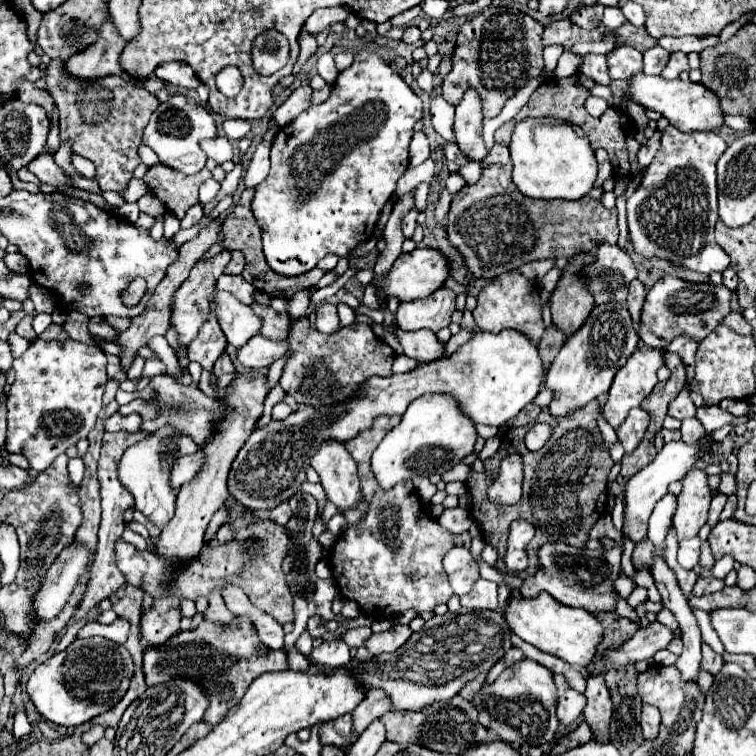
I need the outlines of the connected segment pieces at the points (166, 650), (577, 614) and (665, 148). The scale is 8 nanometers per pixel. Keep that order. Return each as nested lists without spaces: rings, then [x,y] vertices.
[[[238,618],[236,622],[226,626],[222,624],[222,632],[220,632],[220,624],[204,620],[200,626],[188,632],[178,632],[176,636],[172,636],[172,640],[162,644],[160,648],[146,648],[142,670],[148,686],[164,684],[180,678],[196,680],[210,700],[210,706],[204,712],[204,722],[216,726],[228,714],[230,706],[242,700],[246,688],[256,676],[264,672],[278,672],[288,668],[286,652],[270,650],[268,654],[258,654],[256,652],[258,646],[260,646],[258,634],[248,618]]]
[[[540,592],[540,596],[534,598],[512,596],[502,614],[510,630],[522,640],[536,646],[542,652],[562,658],[564,662],[576,668],[586,668],[594,660],[596,646],[602,640],[602,624],[596,620],[594,614],[584,612],[580,608],[568,608],[558,600],[552,600],[552,596],[548,596],[546,592]]]
[[[666,126],[662,132],[662,146],[656,152],[652,164],[646,168],[644,182],[626,200],[628,208],[628,230],[634,252],[652,260],[664,258],[672,264],[690,268],[694,272],[722,272],[730,264],[730,256],[714,240],[714,224],[718,220],[716,204],[716,162],[724,154],[726,144],[716,132],[702,134],[682,134],[674,126]]]

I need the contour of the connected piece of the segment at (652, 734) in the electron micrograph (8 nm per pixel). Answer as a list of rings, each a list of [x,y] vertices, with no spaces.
[[[644,704],[642,706],[642,714],[640,714],[640,726],[642,726],[644,738],[656,738],[658,726],[660,726],[660,712],[658,712],[658,708],[652,708],[652,706]]]

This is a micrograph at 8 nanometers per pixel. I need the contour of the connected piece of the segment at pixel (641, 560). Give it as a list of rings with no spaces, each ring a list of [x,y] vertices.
[[[646,540],[646,542],[642,542],[642,544],[638,544],[636,548],[634,548],[634,554],[632,554],[632,562],[634,562],[634,566],[650,566],[652,564],[652,544]]]

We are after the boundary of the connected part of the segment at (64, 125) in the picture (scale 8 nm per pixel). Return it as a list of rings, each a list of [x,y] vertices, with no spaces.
[[[52,60],[46,70],[46,90],[54,98],[58,110],[60,110],[60,140],[72,142],[72,152],[86,156],[96,164],[96,180],[102,190],[112,192],[124,192],[128,182],[132,180],[134,168],[140,164],[140,156],[136,148],[142,142],[142,130],[148,124],[152,112],[158,106],[158,100],[154,94],[146,92],[144,88],[136,86],[134,82],[124,82],[118,76],[106,76],[98,80],[78,80],[64,74],[64,64],[60,60]]]

